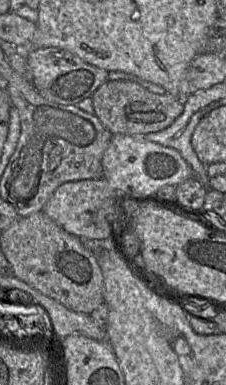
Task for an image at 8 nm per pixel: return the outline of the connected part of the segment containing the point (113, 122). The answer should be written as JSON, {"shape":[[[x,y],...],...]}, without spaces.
{"shape":[[[108,80],[93,93],[91,99],[94,115],[112,135],[145,135],[164,130],[184,110],[181,98],[176,98],[169,93],[154,94],[139,84],[125,80]]]}

